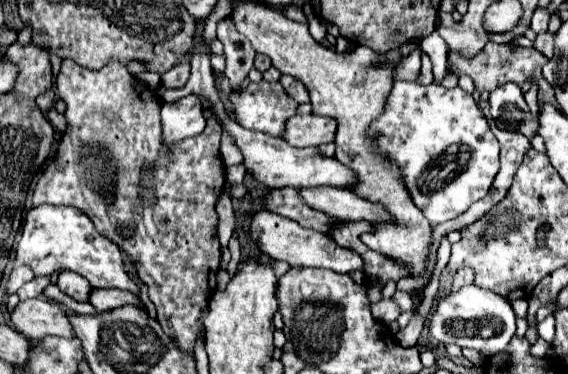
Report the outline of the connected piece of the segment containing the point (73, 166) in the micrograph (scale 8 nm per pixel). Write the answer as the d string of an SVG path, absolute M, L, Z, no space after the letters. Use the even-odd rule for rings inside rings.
M112 59L106 67L102 67L100 71L90 71L90 69L84 69L72 61L62 61L62 67L60 67L60 73L56 77L56 89L58 89L58 95L60 99L66 101L66 121L68 121L68 129L62 133L60 141L58 141L58 147L56 147L56 157L52 159L52 163L48 163L38 179L38 185L34 189L34 207L38 205L66 205L66 207L76 207L80 209L84 215L88 215L94 223L94 227L100 231L100 235L104 235L106 239L110 239L112 243L116 243L128 257L130 261L134 263L136 267L136 273L140 277L142 283L148 285L148 295L150 295L150 301L154 303L156 307L156 321L162 325L164 333L176 343L176 347L188 355L194 355L194 343L196 339L202 335L204 337L204 325L202 325L202 311L208 309L208 301L212 297L212 291L216 291L216 271L220 267L220 243L218 243L218 237L216 237L216 225L218 225L218 215L216 215L216 201L226 185L226 175L224 175L224 163L222 163L222 157L220 157L220 135L222 135L222 125L216 117L212 117L212 121L206 121L206 129L196 135L196 137L190 137L190 139L184 139L180 143L174 143L174 145L166 145L162 141L162 125L160 125L160 105L162 101L154 95L154 91L150 91L140 79L136 79L134 75L128 73L128 69L118 61L118 59ZM146 213L152 213L152 219L150 223L146 223Z

